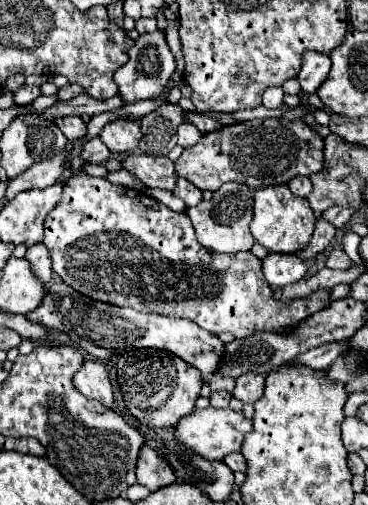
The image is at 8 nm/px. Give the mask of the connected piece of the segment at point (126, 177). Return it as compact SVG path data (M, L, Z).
M110 171L108 173L108 177L106 177L110 183L116 183L116 185L128 185L128 187L132 187L132 189L142 189L142 187L138 187L138 183L134 183L134 177L130 175L130 173L126 173L126 171Z

